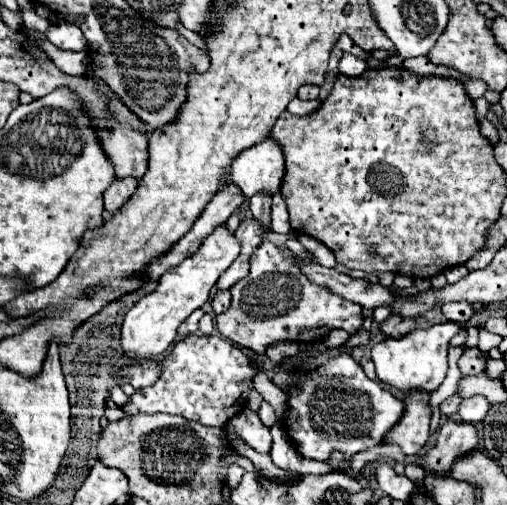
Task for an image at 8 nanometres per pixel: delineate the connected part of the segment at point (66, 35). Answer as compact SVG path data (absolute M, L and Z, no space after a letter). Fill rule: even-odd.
M70 22L50 24L50 28L48 28L48 32L46 32L44 36L46 36L56 48L60 48L60 50L80 52L80 50L86 50L86 48L88 48L82 30L80 30L76 24L70 24Z

